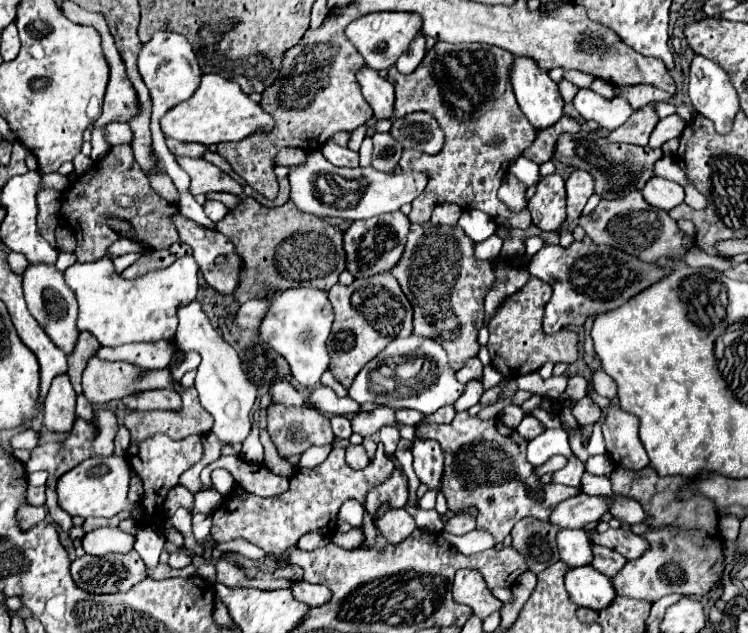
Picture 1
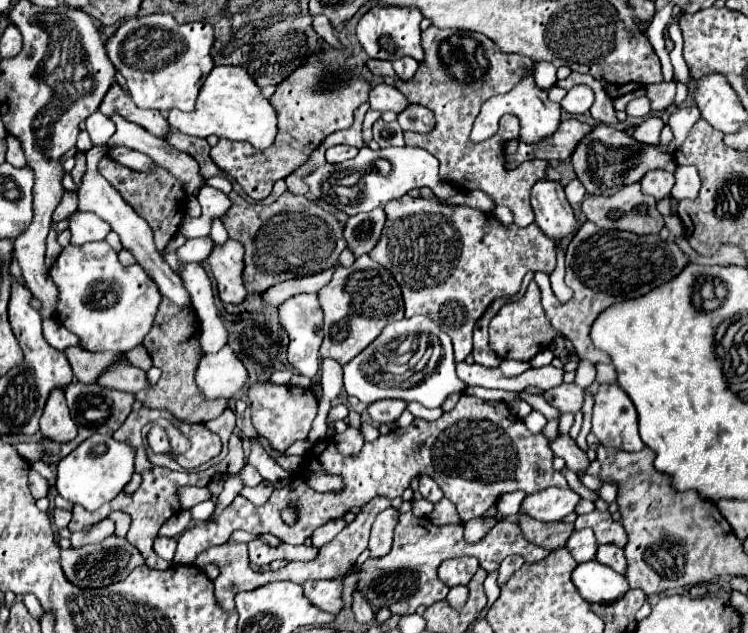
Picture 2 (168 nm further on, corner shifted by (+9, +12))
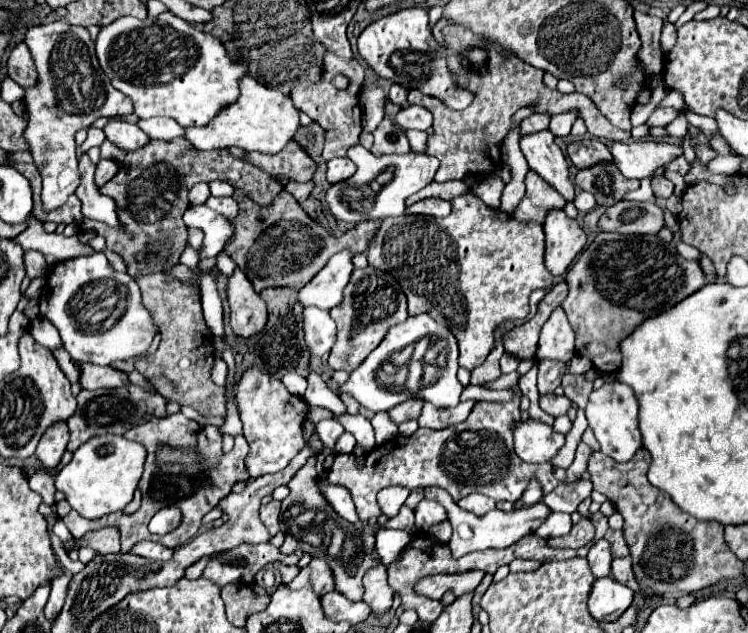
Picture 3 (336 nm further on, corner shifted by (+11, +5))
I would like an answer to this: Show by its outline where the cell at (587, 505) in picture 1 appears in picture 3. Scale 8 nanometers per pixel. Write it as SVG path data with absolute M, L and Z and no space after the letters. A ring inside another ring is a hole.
M429 487L425 489L425 497L427 499L435 499L439 501L447 513L449 513L449 523L453 525L453 537L449 541L449 549L451 549L451 555L453 559L459 559L467 553L473 553L473 551L485 551L485 549L505 549L509 547L511 543L517 543L521 537L533 533L535 529L539 529L539 525L547 519L547 515L551 513L551 509L543 503L535 503L535 505L529 505L529 507L519 507L511 513L505 513L505 511L499 511L499 509L493 509L489 513L485 513L483 517L477 517L469 511L463 511L461 507L455 505L455 501L451 499L451 495L443 489L435 489L435 487Z

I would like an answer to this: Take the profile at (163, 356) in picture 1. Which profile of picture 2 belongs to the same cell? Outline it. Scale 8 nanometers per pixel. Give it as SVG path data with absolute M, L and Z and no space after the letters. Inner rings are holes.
M57 318L43 320L43 334L45 334L47 342L57 350L65 350L69 346L79 346L79 336L75 336L73 332L63 328L63 324L59 324Z

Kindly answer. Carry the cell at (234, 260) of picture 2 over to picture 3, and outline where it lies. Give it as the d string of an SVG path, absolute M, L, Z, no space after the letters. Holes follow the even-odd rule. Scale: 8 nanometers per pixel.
M235 269L235 273L229 277L227 297L231 307L233 331L243 339L261 333L267 323L267 305L259 297L259 293L253 291L253 285L241 269Z

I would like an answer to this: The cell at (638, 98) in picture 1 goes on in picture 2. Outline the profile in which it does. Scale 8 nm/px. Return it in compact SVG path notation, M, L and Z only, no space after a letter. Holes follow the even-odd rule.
M659 82L659 84L649 84L647 88L647 96L651 98L651 110L657 112L657 110L663 110L667 108L673 98L675 98L675 82Z

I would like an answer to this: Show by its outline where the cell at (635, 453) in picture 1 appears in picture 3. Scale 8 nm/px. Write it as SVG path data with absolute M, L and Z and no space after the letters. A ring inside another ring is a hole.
M611 381L605 383L603 387L595 389L589 395L589 403L587 403L587 419L589 419L589 427L593 429L601 451L609 457L613 457L615 461L629 461L635 451L643 445L641 441L641 433L639 433L639 407L637 407L637 397L633 395L633 391L629 389L629 385L623 385L619 381Z

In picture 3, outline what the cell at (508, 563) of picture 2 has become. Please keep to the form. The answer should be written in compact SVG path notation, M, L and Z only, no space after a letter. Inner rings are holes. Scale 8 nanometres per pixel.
M515 559L511 561L511 571L533 571L541 567L541 561L529 561L529 559Z

